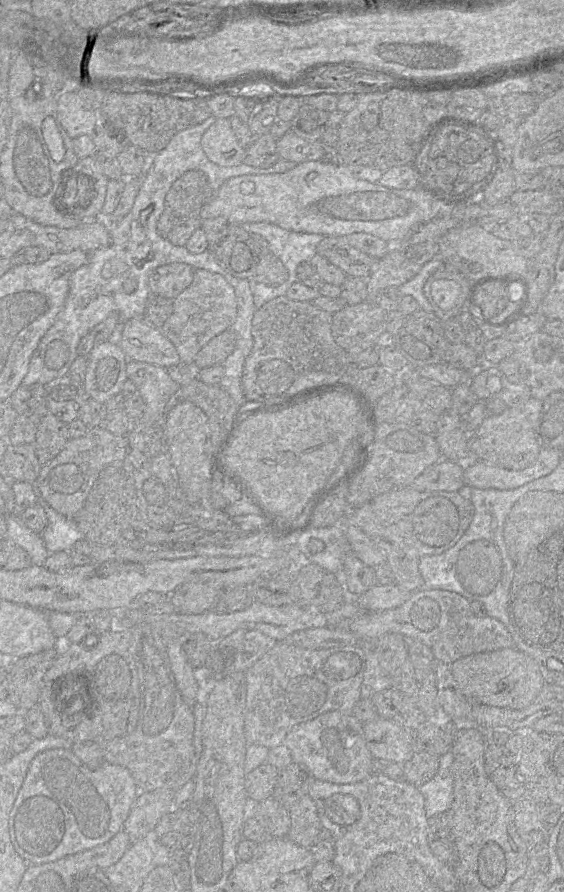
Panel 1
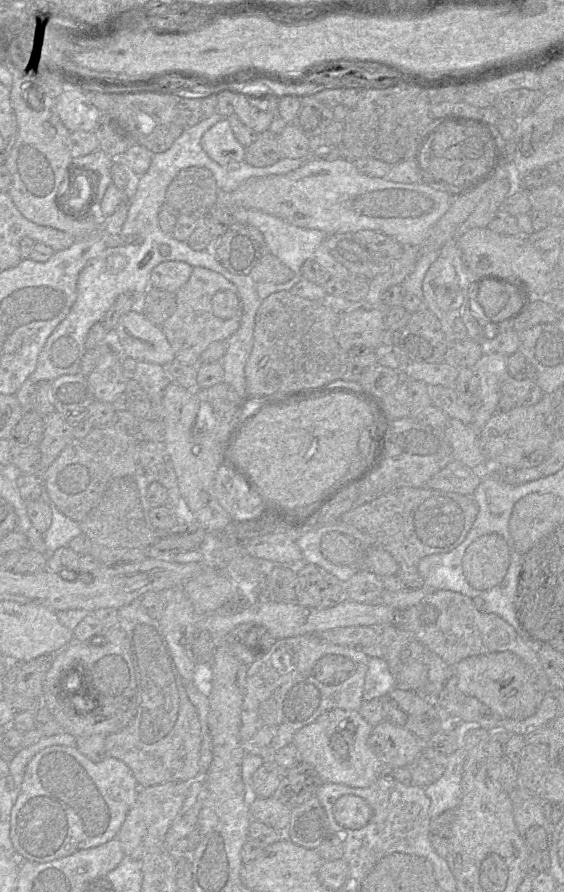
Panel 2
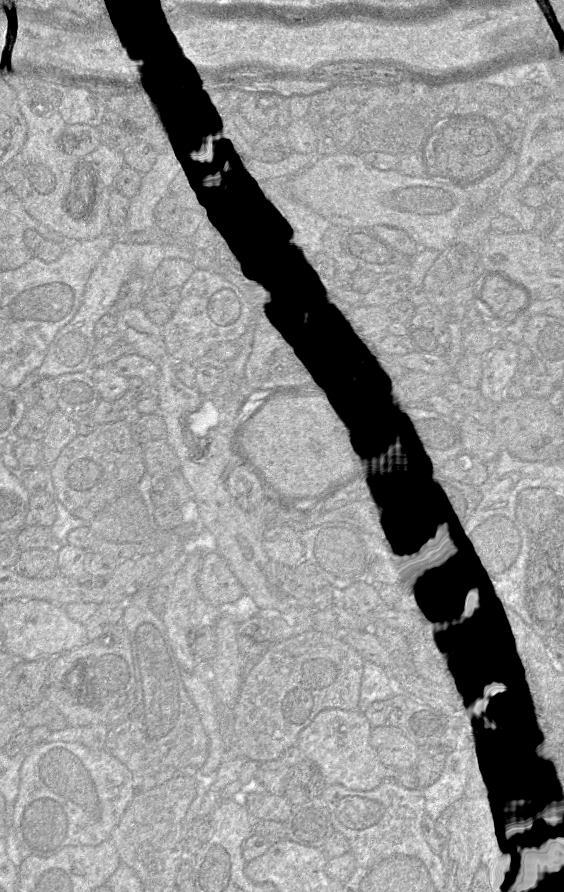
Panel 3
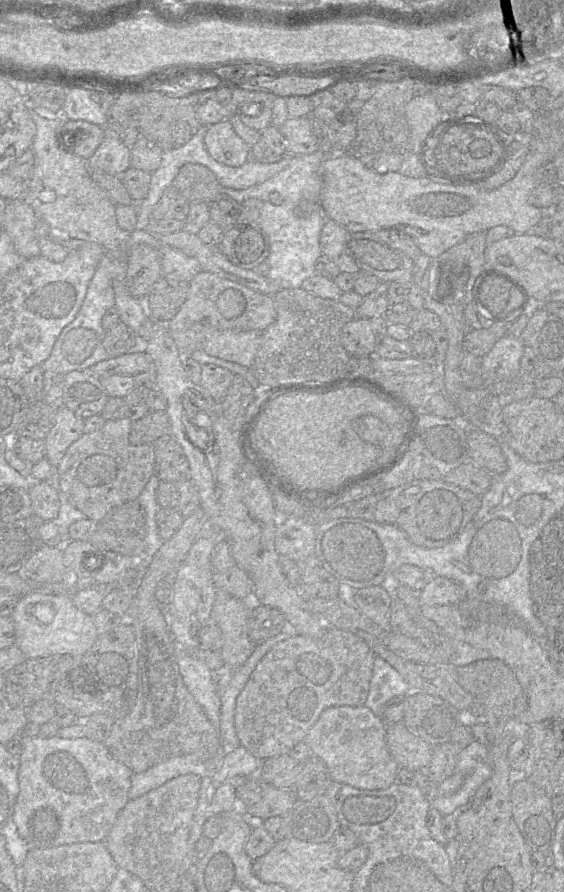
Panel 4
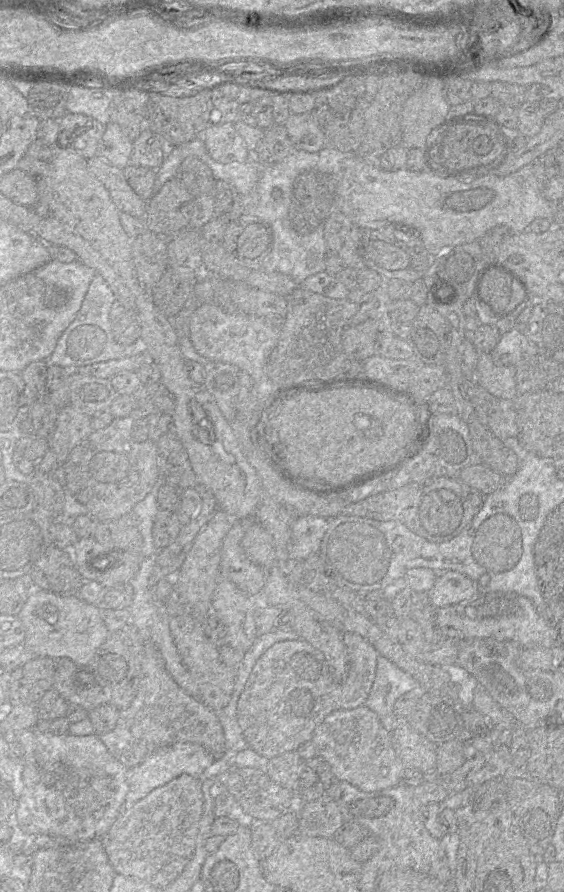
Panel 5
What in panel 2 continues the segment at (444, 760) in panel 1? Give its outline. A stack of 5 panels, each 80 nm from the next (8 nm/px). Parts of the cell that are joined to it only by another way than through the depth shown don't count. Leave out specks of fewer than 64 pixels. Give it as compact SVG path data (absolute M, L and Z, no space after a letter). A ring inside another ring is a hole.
M459 747L448 755L448 763L443 775L424 788L430 799L429 814L436 818L449 809L455 809L462 797L462 771L465 761L465 750Z

